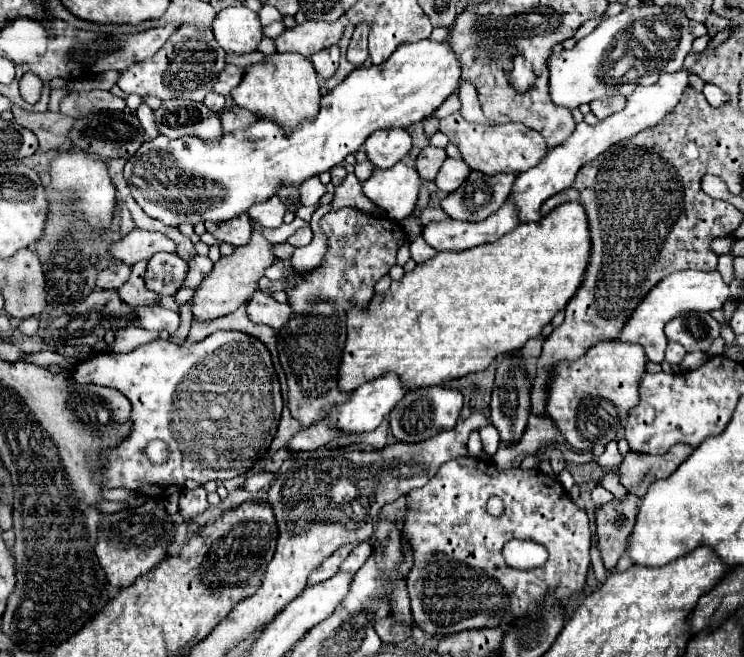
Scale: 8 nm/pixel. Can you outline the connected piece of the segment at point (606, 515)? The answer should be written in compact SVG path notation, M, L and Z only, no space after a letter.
M627 493L625 499L615 497L611 503L595 511L599 551L607 571L611 571L619 561L619 557L625 553L625 543L635 525L637 507L639 507L639 497Z

